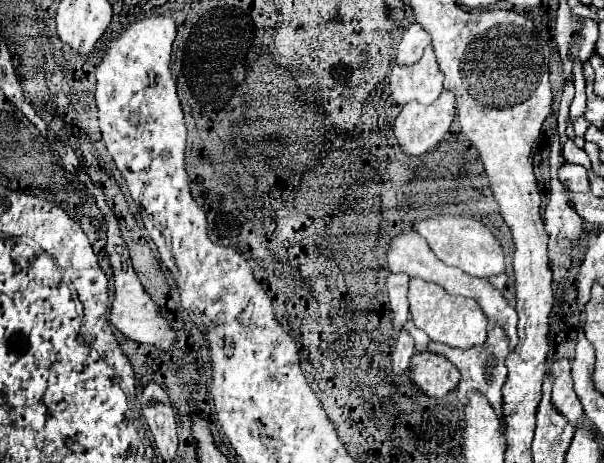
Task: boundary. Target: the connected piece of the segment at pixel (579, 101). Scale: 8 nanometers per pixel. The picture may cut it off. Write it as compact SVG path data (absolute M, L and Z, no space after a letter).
M575 60L572 67L572 74L574 76L575 95L570 106L571 122L584 115L586 110L586 81L582 72L582 64L579 60Z

